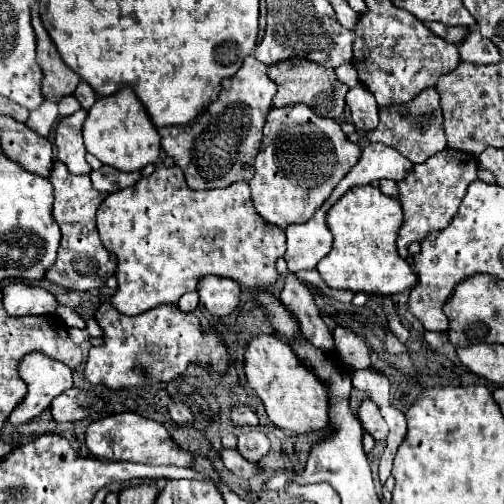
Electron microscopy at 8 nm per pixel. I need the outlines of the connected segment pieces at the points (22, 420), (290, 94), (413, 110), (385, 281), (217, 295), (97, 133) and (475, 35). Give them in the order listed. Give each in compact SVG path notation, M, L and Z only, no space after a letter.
M28 354L20 362L20 376L28 384L28 394L10 414L12 424L26 424L36 418L62 390L72 388L72 370L44 354Z
M292 58L292 62L280 62L276 66L270 66L268 76L278 86L278 92L272 100L272 104L278 108L280 106L292 106L292 104L306 104L318 116L328 116L332 120L338 120L346 108L344 98L346 98L348 88L336 78L334 70L314 66L314 62L308 62L304 58L302 60Z
M434 88L424 90L416 100L406 102L404 106L386 106L380 108L380 124L376 130L366 132L368 142L382 142L390 148L396 148L412 162L426 162L430 156L446 148L444 136L444 118L440 110L440 96Z
M354 186L326 214L326 224L334 236L328 256L318 262L318 272L330 288L390 296L412 288L416 274L410 264L396 254L396 230L400 230L400 202L384 196L378 188Z
M208 276L200 282L200 302L210 314L222 318L232 313L240 302L240 284L230 278Z
M122 88L116 94L98 98L94 102L84 124L84 144L86 150L94 154L102 164L124 172L142 170L146 164L156 162L160 156L160 136L156 126L152 124L148 112L132 88Z
M476 28L464 36L464 40L458 44L458 52L462 60L474 64L492 64L502 60L496 46L492 46L492 42L488 42Z

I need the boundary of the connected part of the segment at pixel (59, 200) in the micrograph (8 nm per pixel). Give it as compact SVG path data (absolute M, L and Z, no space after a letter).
M60 160L54 164L48 180L54 186L54 218L62 230L62 242L56 266L46 274L46 278L66 290L92 290L104 286L104 282L114 276L116 270L116 258L104 250L96 230L96 210L108 194L98 192L92 186L90 176L70 174Z

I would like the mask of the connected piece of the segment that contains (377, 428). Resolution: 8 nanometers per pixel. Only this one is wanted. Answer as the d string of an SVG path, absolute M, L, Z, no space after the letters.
M372 400L362 402L362 406L360 406L360 422L362 422L364 430L368 434L372 434L372 438L376 442L386 440L386 436L388 436L388 424L384 422L378 406Z

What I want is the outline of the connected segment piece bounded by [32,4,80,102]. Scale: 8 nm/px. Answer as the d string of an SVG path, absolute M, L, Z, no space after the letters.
M38 4L32 6L32 26L36 34L36 60L44 72L42 94L46 100L58 102L60 98L74 94L80 76L70 66L64 66L60 54L56 54L56 46L52 46L52 40L40 22Z

